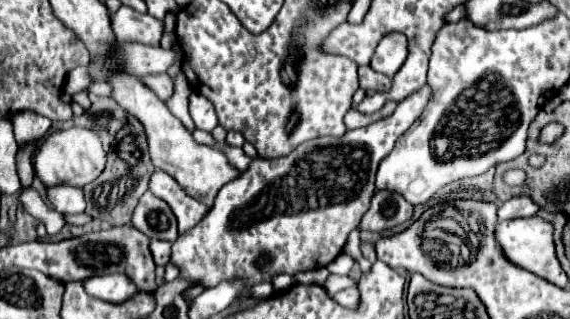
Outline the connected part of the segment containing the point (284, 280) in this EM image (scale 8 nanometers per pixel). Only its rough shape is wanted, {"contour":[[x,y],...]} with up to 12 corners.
{"contour":[[291,275],[273,279],[275,293],[289,291],[297,281]]}

